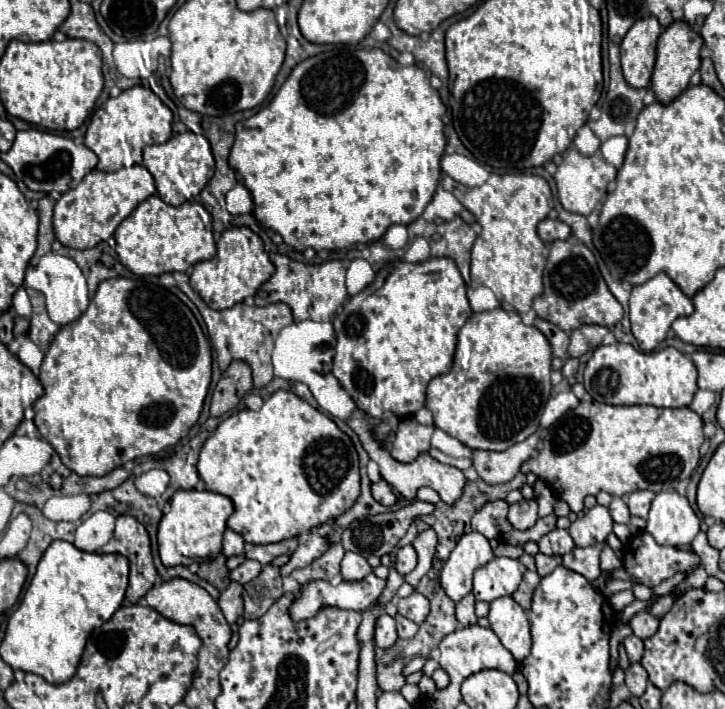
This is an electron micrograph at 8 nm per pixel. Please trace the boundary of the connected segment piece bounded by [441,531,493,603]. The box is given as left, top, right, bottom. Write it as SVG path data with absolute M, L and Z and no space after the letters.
M477 531L465 533L459 537L455 549L451 551L447 563L441 569L441 585L445 593L457 603L467 593L471 593L471 579L473 571L493 559L493 549Z

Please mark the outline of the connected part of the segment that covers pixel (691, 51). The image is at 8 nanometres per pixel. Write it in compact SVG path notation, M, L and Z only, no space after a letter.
M673 21L659 37L657 43L657 63L651 79L651 89L657 95L657 101L669 103L677 93L685 91L689 85L691 75L699 69L701 65L701 47L703 47L703 37L693 31L685 21Z

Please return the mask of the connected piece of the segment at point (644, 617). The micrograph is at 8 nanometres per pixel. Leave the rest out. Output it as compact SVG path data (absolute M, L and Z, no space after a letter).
M641 611L641 613L637 613L637 615L631 617L629 627L633 629L633 633L635 633L639 639L647 639L647 637L651 637L651 635L657 631L659 619L653 617L649 611Z

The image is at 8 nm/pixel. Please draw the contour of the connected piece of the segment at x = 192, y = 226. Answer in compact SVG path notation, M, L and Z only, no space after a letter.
M157 195L147 197L115 231L115 251L123 267L135 275L161 275L189 271L195 263L215 257L215 237L211 215L203 205L187 201L179 207L167 205Z

